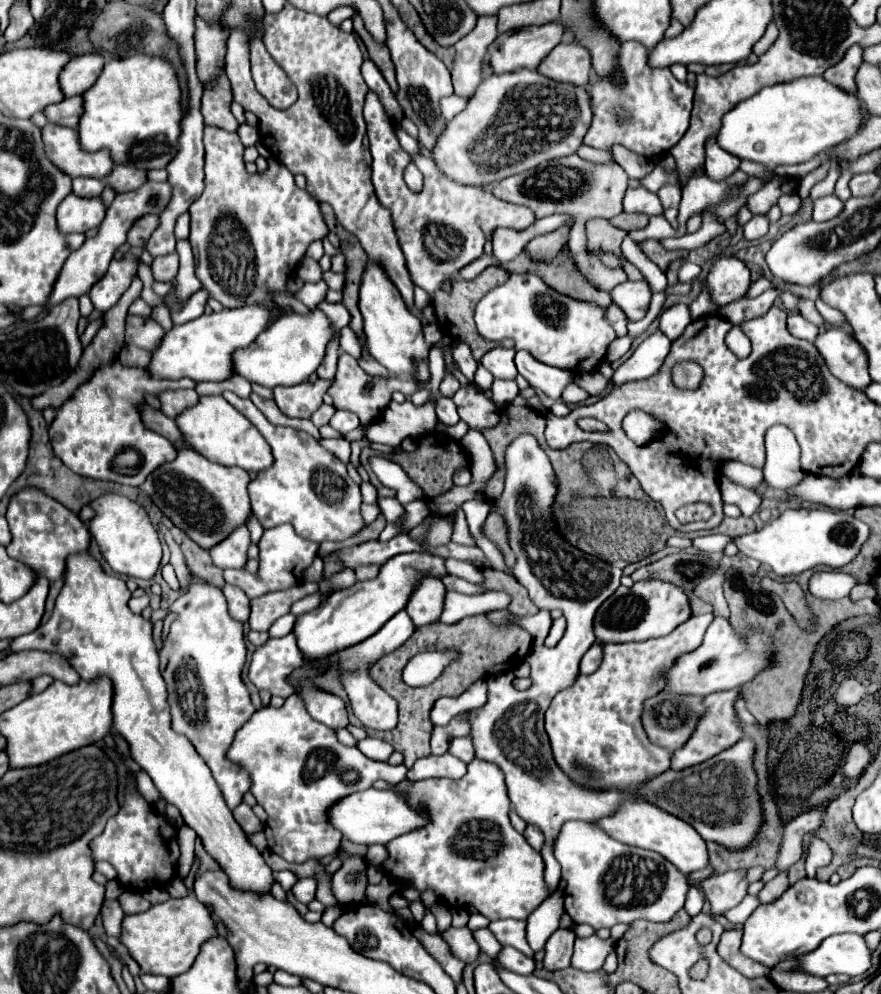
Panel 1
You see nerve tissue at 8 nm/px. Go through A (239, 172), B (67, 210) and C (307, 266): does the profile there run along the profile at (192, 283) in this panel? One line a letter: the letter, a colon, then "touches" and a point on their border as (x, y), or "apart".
A: touches (194, 264)
B: apart
C: apart

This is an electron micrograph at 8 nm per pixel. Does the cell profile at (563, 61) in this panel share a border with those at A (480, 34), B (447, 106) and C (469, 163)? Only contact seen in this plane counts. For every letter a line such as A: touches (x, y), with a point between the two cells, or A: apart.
A: apart
B: apart
C: touches (560, 80)

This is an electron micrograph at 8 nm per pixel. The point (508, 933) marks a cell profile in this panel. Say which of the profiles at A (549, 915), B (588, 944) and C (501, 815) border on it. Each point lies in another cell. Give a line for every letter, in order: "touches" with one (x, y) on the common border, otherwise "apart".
A: touches (526, 938)
B: apart
C: touches (508, 918)

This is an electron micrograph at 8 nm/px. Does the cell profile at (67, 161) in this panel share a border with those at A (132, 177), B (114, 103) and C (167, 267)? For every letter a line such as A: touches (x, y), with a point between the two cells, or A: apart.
A: touches (110, 173)
B: touches (94, 151)
C: apart

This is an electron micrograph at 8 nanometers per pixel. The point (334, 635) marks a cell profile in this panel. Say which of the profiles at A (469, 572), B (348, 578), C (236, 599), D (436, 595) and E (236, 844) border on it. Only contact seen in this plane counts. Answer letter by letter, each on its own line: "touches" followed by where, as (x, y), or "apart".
A: touches (446, 567)
B: touches (343, 589)
C: apart
D: touches (415, 588)
E: apart

